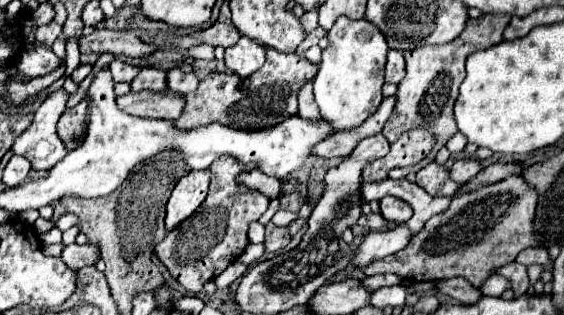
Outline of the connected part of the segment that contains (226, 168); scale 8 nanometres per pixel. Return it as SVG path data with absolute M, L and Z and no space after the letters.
M218 158L210 166L212 182L206 200L190 218L186 218L184 222L180 222L180 226L170 230L154 250L160 262L168 268L168 272L192 294L200 292L204 282L216 278L242 254L242 250L248 246L248 224L258 220L270 204L270 200L264 194L236 184L234 176L242 170L252 168L254 164L244 166L236 158Z

